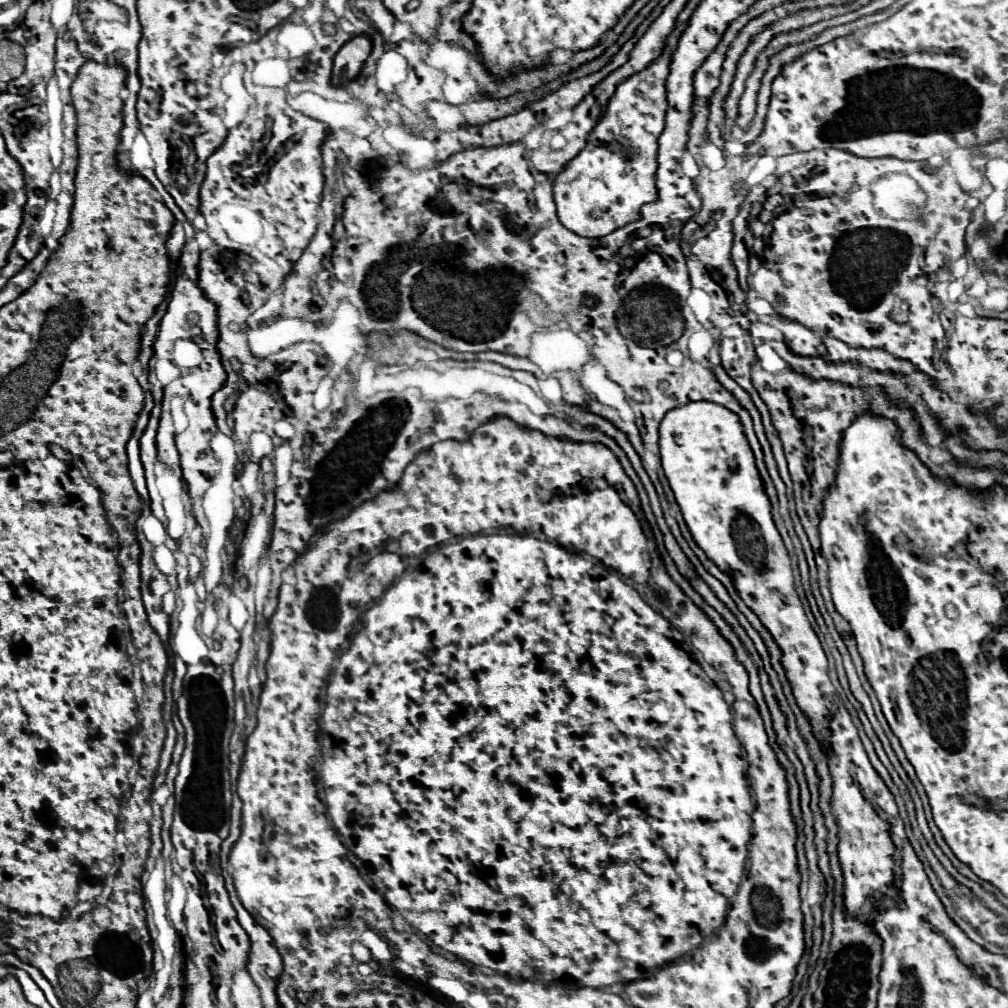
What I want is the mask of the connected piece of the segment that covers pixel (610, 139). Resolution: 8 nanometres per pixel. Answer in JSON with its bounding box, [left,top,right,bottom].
[555,42,677,238]

